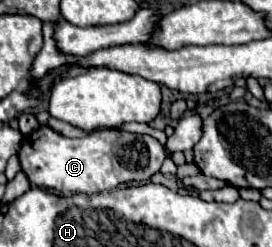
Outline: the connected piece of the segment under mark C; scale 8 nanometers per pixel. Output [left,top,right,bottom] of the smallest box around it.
[19,127,165,195]

